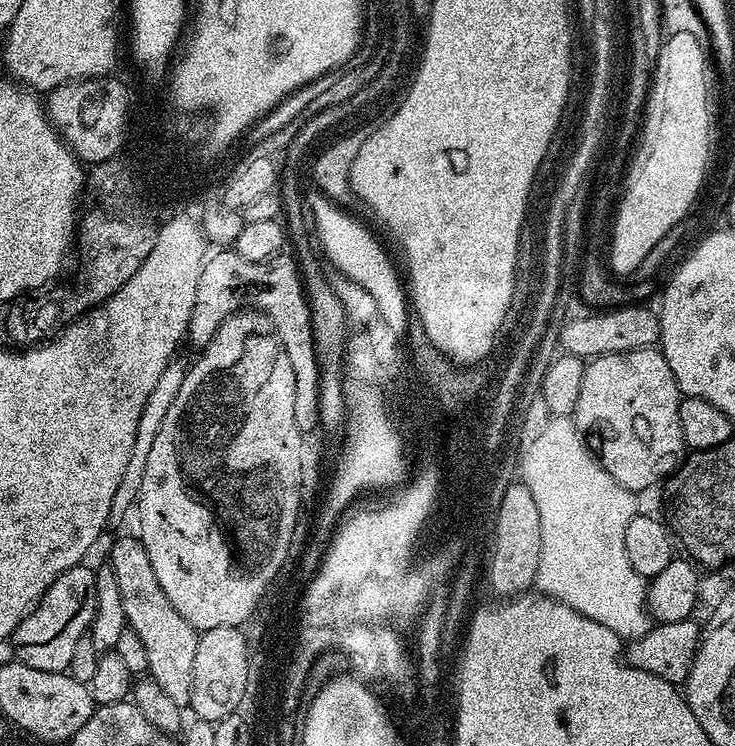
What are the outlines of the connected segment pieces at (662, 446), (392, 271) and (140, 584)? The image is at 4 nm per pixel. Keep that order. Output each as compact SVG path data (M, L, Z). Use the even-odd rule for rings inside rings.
M659 347L593 356L584 366L574 423L586 437L589 449L610 474L610 478L614 478L614 482L618 482L629 492L637 494L645 490L646 486L667 481L681 464L686 452L680 421L681 399L680 387L676 385L674 374Z
M315 194L316 196L307 195L305 197L305 209L311 217L316 227L318 227L319 237L317 240L324 240L332 264L337 265L339 275L345 276L360 286L365 295L371 299L374 296L382 296L386 300L394 298L398 300L398 314L400 314L400 326L396 334L396 342L405 343L408 329L410 326L410 312L408 309L408 296L400 275L383 246L376 240L375 236L357 220L351 213L344 211L333 200L326 195ZM401 280L401 282L400 282Z
M132 534L132 536L118 537L112 544L112 553L109 554L107 563L114 570L114 578L118 578L118 590L122 594L122 610L128 619L128 627L138 634L146 648L146 657L149 658L147 675L162 688L163 693L171 701L181 706L190 705L190 690L192 689L192 679L194 678L194 650L196 649L196 637L198 635L197 629L192 628L190 622L186 622L186 618L182 618L182 614L178 614L178 610L174 610L174 606L170 606L170 598L166 598L166 594L162 594L162 586L158 586L158 578L154 578L154 566L150 566L150 558L146 555L146 546L142 546L139 535Z

